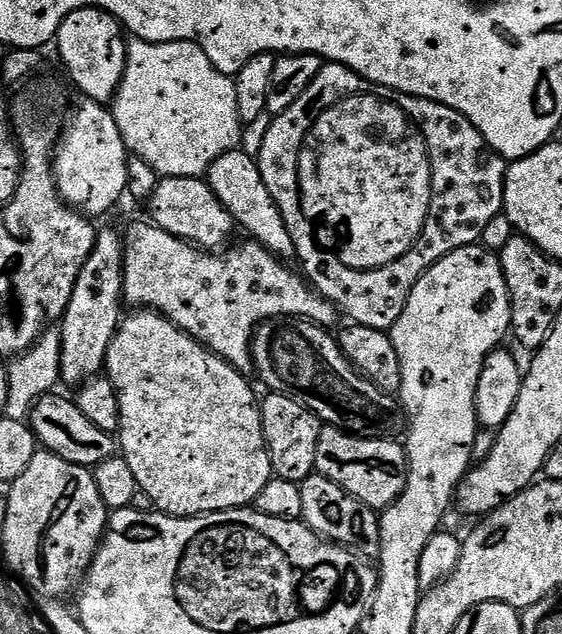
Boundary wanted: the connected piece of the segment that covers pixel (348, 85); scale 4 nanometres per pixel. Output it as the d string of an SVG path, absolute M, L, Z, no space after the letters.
M324 62L321 73L317 73L317 77L313 77L309 89L305 89L305 93L301 93L301 97L297 97L297 101L293 101L293 105L289 105L289 109L285 109L285 113L272 118L269 129L266 130L265 141L261 144L257 162L261 169L261 177L265 181L265 189L269 189L269 197L273 197L273 201L277 201L277 209L281 209L281 217L289 229L289 237L293 237L295 259L297 263L300 263L298 266L308 284L323 298L329 300L342 314L344 311L351 323L369 325L369 329L390 332L397 317L401 317L401 313L405 309L405 301L409 301L409 293L413 289L413 285L417 285L420 277L434 263L441 261L441 257L462 247L478 244L482 240L485 225L489 225L489 221L493 221L493 217L500 215L503 209L503 186L509 163L487 144L485 137L481 137L479 130L460 111L449 109L431 99L418 99L400 91L390 92L390 101L404 111L406 121L413 123L413 129L421 135L421 139L427 143L427 149L429 149L429 195L427 195L425 219L421 221L419 237L406 248L403 256L398 257L391 264L381 268L369 268L368 271L347 268L334 250L326 251L325 248L319 247L318 241L315 240L314 229L316 230L316 228L313 226L312 220L305 217L301 205L299 158L303 142L307 140L307 135L313 129L317 117L321 117L321 113L325 113L333 105L342 102L347 96L370 92L372 87L373 84L368 79L363 79L353 69L340 63Z

